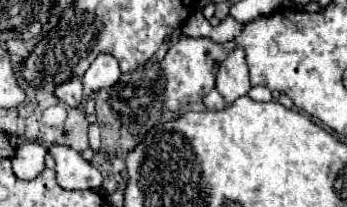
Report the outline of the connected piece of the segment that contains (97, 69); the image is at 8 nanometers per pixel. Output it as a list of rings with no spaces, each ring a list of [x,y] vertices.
[[[109,53],[99,55],[83,75],[83,95],[89,97],[103,87],[113,87],[113,83],[117,83],[119,77],[121,69],[117,59],[113,59],[113,55]]]

